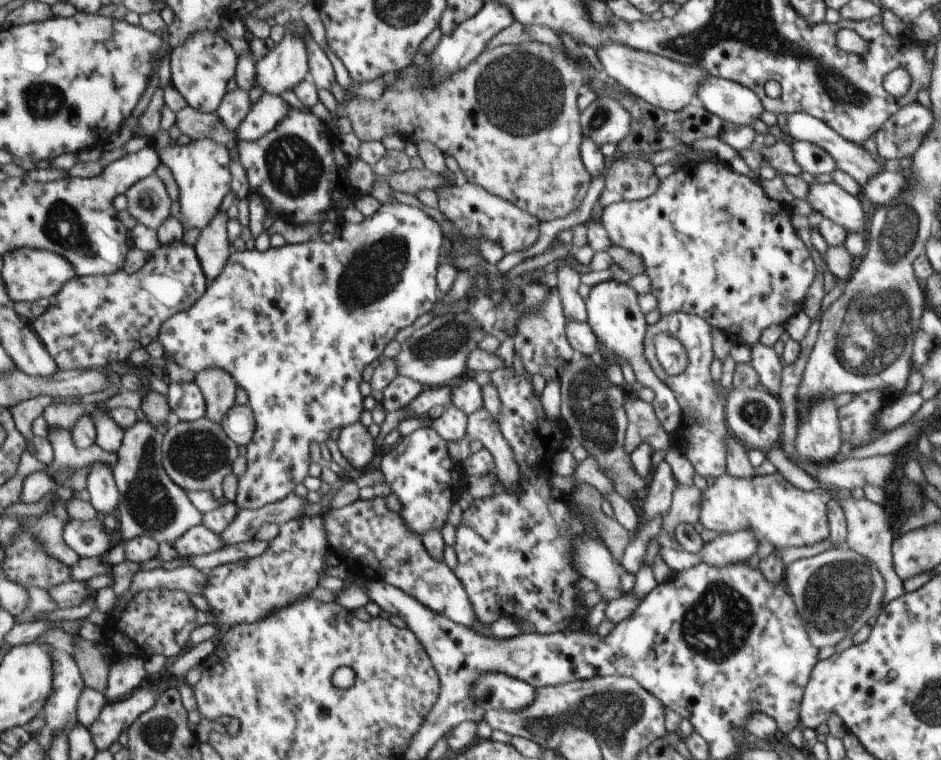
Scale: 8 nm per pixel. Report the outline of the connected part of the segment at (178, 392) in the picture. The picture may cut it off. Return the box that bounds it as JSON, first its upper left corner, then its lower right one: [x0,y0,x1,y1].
[169,380,208,422]

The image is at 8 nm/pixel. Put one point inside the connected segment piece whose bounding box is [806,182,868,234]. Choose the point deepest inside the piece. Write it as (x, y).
(830, 199)

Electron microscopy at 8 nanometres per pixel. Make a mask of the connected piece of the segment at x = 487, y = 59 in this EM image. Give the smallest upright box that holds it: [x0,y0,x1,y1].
[346,40,590,222]

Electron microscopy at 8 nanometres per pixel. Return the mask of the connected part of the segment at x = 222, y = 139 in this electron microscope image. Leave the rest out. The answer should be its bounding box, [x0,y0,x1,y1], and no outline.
[176,104,240,144]

